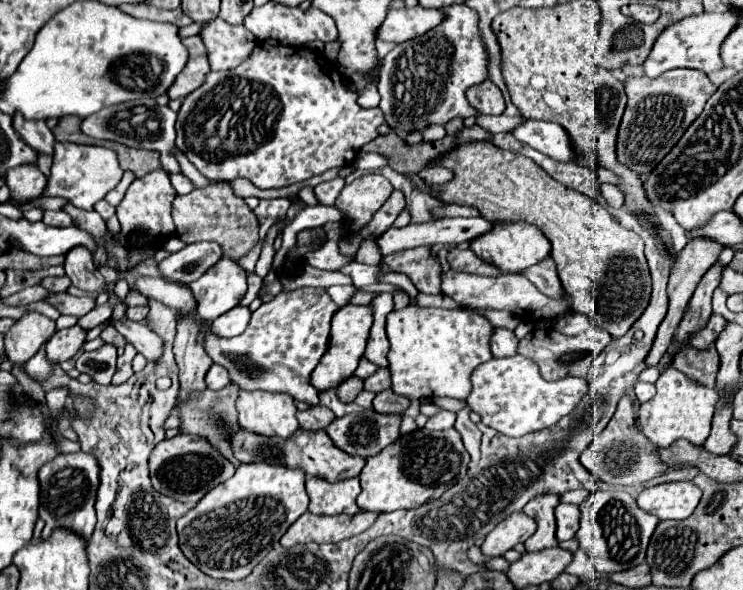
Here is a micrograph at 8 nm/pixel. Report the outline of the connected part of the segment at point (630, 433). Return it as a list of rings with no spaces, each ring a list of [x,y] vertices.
[[[630,397],[620,399],[618,409],[616,409],[614,417],[610,419],[610,423],[606,425],[606,429],[596,437],[594,443],[590,443],[590,447],[586,447],[582,451],[580,463],[596,479],[600,479],[604,483],[612,483],[612,485],[642,485],[670,469],[690,467],[690,465],[670,467],[670,465],[662,463],[662,459],[658,457],[658,449],[648,441],[648,437],[644,437],[642,431],[636,431],[636,413],[634,413]]]

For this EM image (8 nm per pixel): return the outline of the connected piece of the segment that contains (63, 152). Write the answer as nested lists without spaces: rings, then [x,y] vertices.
[[[56,143],[54,145],[54,163],[48,185],[41,197],[64,197],[72,205],[84,211],[92,211],[94,203],[104,199],[108,191],[112,191],[120,177],[122,169],[114,151],[92,145],[76,145],[76,143]]]

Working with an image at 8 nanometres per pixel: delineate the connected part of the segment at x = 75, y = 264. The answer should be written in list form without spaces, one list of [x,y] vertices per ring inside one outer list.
[[[74,247],[68,255],[66,255],[66,263],[64,263],[66,275],[72,279],[72,285],[76,285],[82,291],[88,293],[102,293],[106,289],[104,277],[100,275],[100,271],[92,265],[92,255],[88,249],[84,247]]]

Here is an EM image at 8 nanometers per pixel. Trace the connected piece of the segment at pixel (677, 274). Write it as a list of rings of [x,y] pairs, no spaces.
[[[692,239],[692,241],[688,241],[686,249],[676,255],[676,259],[674,259],[674,263],[672,263],[670,281],[668,281],[668,297],[670,297],[668,315],[664,317],[664,321],[662,321],[662,325],[660,325],[660,329],[658,329],[656,341],[654,341],[654,345],[652,345],[652,351],[650,351],[648,357],[646,357],[646,363],[648,363],[648,365],[658,365],[658,363],[660,363],[662,355],[666,353],[666,349],[668,349],[670,343],[672,343],[672,337],[674,337],[674,333],[676,333],[676,327],[680,325],[680,319],[684,317],[684,311],[686,311],[686,307],[688,307],[688,301],[690,301],[690,297],[692,297],[698,281],[700,281],[702,275],[710,269],[710,265],[716,261],[716,257],[718,257],[720,251],[722,251],[722,245],[718,245],[718,243],[714,243],[714,241],[708,241],[708,239]]]

